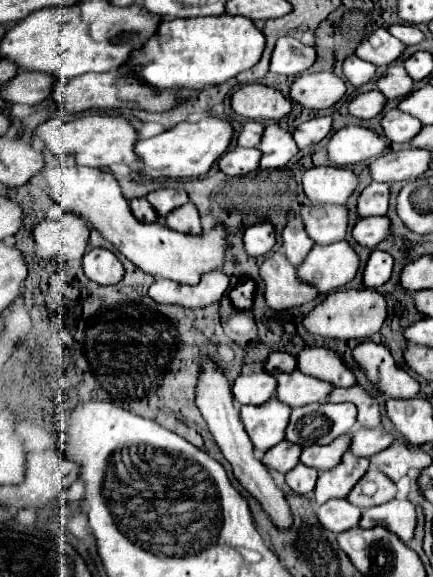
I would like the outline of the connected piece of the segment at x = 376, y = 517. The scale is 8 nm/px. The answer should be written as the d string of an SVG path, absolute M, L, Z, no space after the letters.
M395 498L387 504L367 508L363 512L363 520L361 520L359 526L361 528L373 528L377 524L391 528L391 532L395 532L399 538L403 538L409 544L413 540L413 534L415 534L415 528L417 528L415 504L411 504L409 500Z

